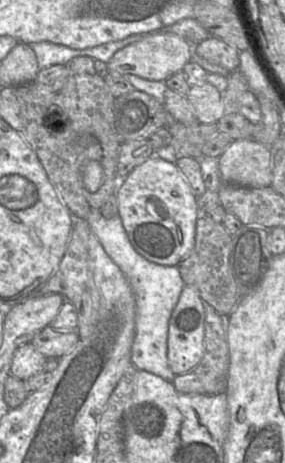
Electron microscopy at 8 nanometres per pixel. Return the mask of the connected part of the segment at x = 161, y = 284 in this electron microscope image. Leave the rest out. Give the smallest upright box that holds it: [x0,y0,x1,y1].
[87,210,185,381]

